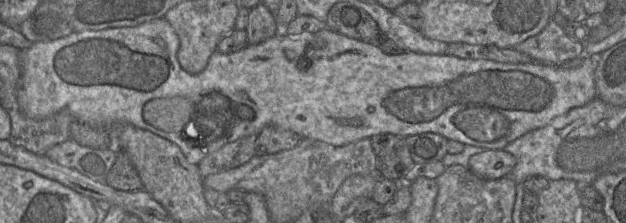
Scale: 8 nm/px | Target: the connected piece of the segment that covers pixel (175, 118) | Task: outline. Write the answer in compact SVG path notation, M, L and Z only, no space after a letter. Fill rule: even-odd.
M164 17L135 27L108 28L95 31L86 30L73 32L68 36L53 41L34 42L28 49L21 53L22 73L17 94L20 109L25 116L35 120L42 120L61 111L68 111L75 120L104 130L116 123L130 124L176 144L187 161L197 165L203 158L217 151L225 144L234 142L242 137L257 136L266 126L289 130L302 138L315 139L334 146L344 146L361 139L370 139L372 136L378 134L394 134L398 137L408 137L432 132L440 134L448 140L455 140L465 145L489 150L501 150L524 134L544 127L571 109L584 106L597 98L594 79L597 57L589 55L578 57L563 65L552 65L536 61L511 64L489 59L462 59L448 54L425 54L410 51L388 55L373 42L353 39L328 28L313 33L289 36L286 35L286 27L284 27L279 34L274 35L272 38L256 45L247 45L238 52L222 54L214 51L209 58L206 68L202 72L199 74L190 74L183 70L178 62L177 53L179 44L178 35Z

